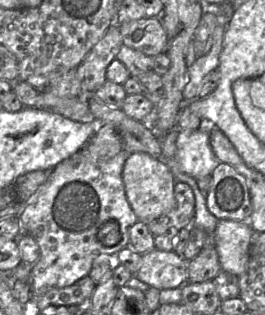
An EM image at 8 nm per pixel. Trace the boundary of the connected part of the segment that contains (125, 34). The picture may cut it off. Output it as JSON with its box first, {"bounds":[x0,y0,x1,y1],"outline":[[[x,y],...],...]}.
{"bounds":[117,17,168,57],"outline":[[[145,17],[117,26],[127,47],[149,57],[166,52],[168,37],[160,18]]]}

